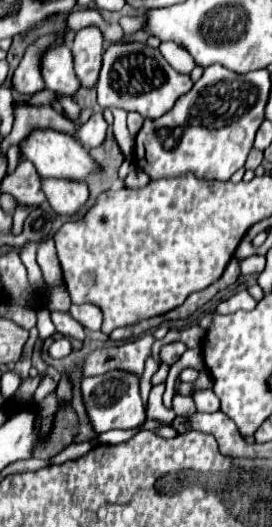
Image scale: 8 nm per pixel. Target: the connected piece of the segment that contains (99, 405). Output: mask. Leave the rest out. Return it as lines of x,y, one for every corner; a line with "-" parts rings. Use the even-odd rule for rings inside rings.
113,370
101,376
91,376
81,382
81,392
83,400
87,406
89,420
97,432
107,432
113,428
135,428
145,422
145,404
139,392
139,382
141,378
131,372
123,370

